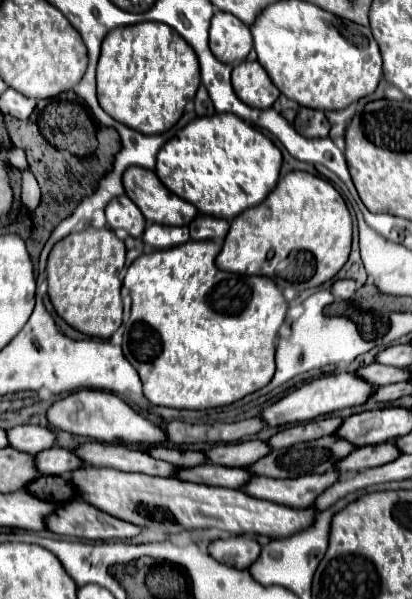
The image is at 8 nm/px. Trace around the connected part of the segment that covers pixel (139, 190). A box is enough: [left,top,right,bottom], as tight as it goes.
[123,166,197,226]

